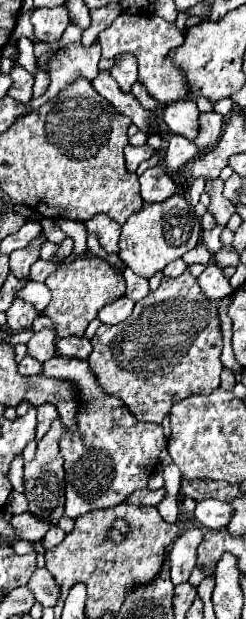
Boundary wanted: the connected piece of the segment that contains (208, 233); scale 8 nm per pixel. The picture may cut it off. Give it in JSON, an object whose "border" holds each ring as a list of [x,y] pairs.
{"border":[[[215,226],[213,230],[203,230],[203,244],[215,254],[215,252],[219,252],[219,248],[223,246],[223,242],[221,242],[221,232],[223,232],[223,226]]]}

